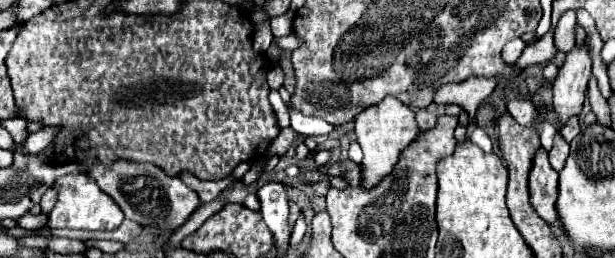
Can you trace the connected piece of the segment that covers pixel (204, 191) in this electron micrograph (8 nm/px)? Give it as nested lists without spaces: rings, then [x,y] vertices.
[[[183,172],[180,178],[193,190],[198,193],[202,202],[209,202],[214,200],[220,192],[225,188],[231,186],[236,180],[232,176],[227,176],[217,181],[199,180],[189,172]]]

